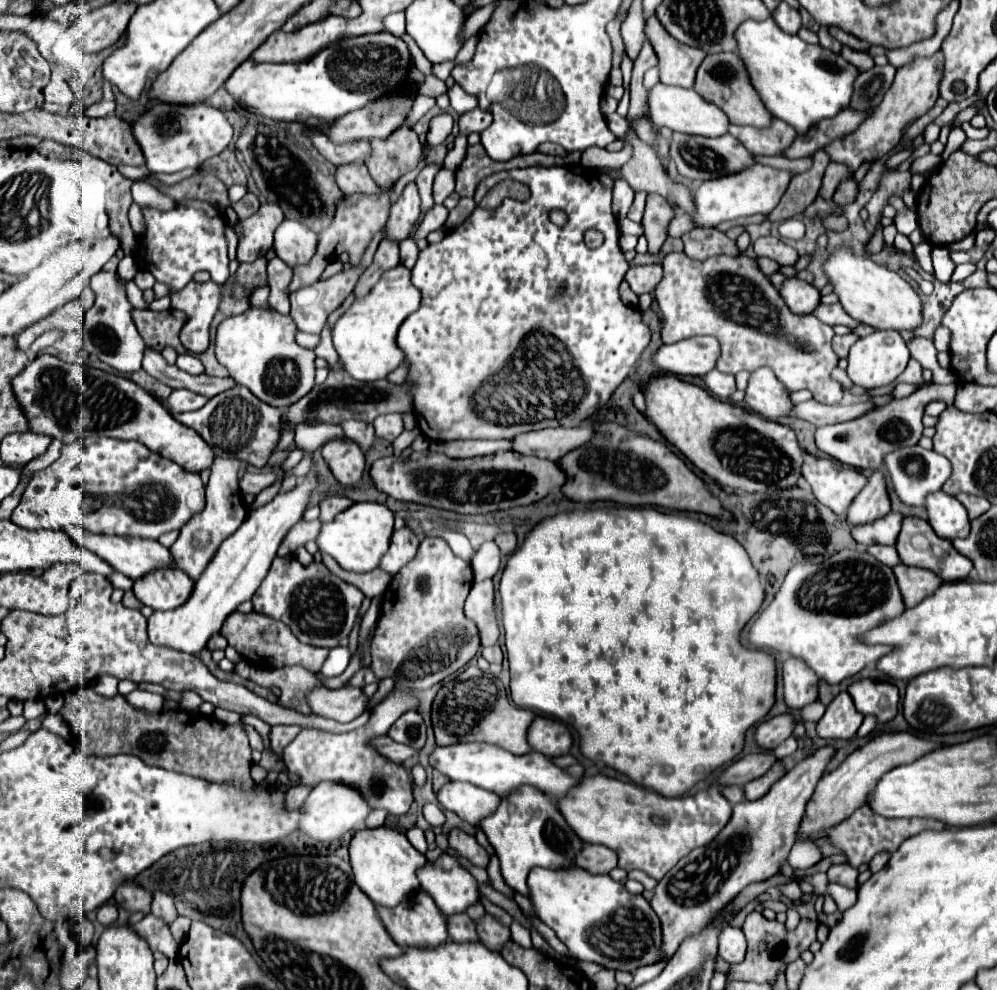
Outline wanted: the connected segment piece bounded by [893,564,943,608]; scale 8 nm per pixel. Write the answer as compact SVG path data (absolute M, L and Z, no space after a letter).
M897 564L893 568L901 596L903 596L903 604L907 608L913 608L913 604L919 604L925 596L933 594L943 580L939 580L937 574L925 570L925 568L913 568L913 566L905 566L905 564Z

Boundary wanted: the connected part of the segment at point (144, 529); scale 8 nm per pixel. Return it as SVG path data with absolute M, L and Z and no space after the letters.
M81 438L61 448L61 456L45 470L31 476L19 506L11 514L11 522L27 530L65 530L67 526L83 526L93 534L135 536L157 540L161 534L179 530L189 518L205 508L205 488L199 474L185 472L173 460L149 450L141 442L117 438Z

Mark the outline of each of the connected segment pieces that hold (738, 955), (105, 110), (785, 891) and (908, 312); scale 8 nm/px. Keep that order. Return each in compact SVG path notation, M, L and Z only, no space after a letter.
M723 926L719 934L719 956L729 964L735 964L745 958L745 948L747 944L745 944L743 930L733 926Z
M99 102L99 104L93 104L91 108L87 108L87 114L89 116L93 116L93 118L97 118L97 116L107 116L107 114L111 114L115 110L115 102Z
M787 882L787 884L781 884L781 886L777 886L777 888L781 890L783 896L787 896L787 898L793 900L793 902L797 902L797 900L801 898L801 894L803 894L797 882Z
M839 244L829 252L823 272L845 312L857 322L869 324L877 330L913 330L919 326L921 300L911 284L905 282L897 272L873 262L871 258L857 256L849 244Z

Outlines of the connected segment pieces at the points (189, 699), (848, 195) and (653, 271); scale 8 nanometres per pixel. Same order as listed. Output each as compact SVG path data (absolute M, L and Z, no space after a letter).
M183 692L183 700L181 700L179 706L181 706L181 708L189 708L189 710L193 712L193 710L199 708L201 702L203 702L203 700L201 700L195 692Z
M843 180L843 182L837 186L835 194L833 194L833 198L835 198L837 204L853 202L855 196L857 196L857 184L855 184L855 180Z
M649 264L649 266L635 266L627 272L625 280L629 282L631 290L639 296L643 292L653 292L655 286L661 280L661 264Z

